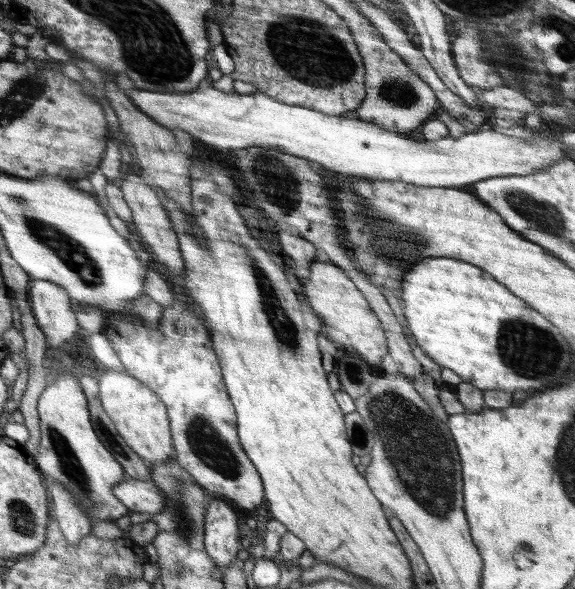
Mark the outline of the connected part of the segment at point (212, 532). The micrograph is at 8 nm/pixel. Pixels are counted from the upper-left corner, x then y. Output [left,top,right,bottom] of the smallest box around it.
[207,497,240,572]

